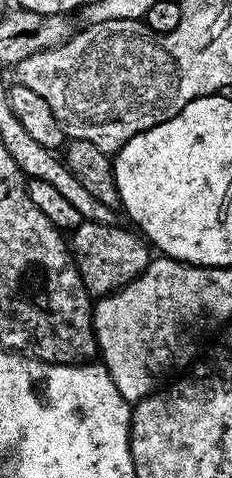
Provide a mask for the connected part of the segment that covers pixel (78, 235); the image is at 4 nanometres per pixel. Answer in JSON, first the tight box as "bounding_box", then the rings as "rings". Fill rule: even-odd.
{"bounding_box":[70,221,150,297],"rings":[[[81,221],[70,235],[70,250],[76,261],[76,268],[84,282],[84,288],[93,297],[113,295],[121,291],[147,269],[150,262],[149,244],[143,235],[135,230],[126,231],[122,225],[102,225]]]}

